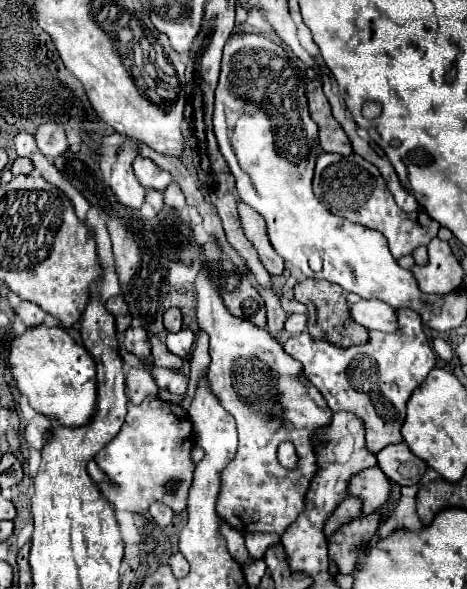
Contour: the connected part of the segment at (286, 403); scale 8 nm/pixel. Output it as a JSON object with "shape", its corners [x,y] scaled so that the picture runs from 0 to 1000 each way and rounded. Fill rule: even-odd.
{"shape":[[[428,460],[420,474],[420,494],[424,494],[424,555],[445,565],[450,572],[450,626],[445,626],[445,657],[467,674],[471,688],[488,694],[488,701],[505,711],[510,722],[510,769],[493,783],[493,789],[471,806],[471,837],[463,851],[467,874],[514,905],[591,905],[604,908],[621,888],[634,885],[634,878],[651,864],[651,840],[664,823],[664,813],[677,803],[677,776],[668,759],[668,739],[677,728],[702,722],[711,711],[711,698],[702,694],[694,674],[642,640],[642,620],[625,613],[604,593],[600,582],[587,579],[587,572],[570,559],[552,559],[548,552],[501,538],[484,518],[471,511],[471,501],[463,497],[450,463]],[[604,749],[621,749],[634,759],[634,769],[642,776],[638,796],[617,800],[595,786],[591,762]]]}

